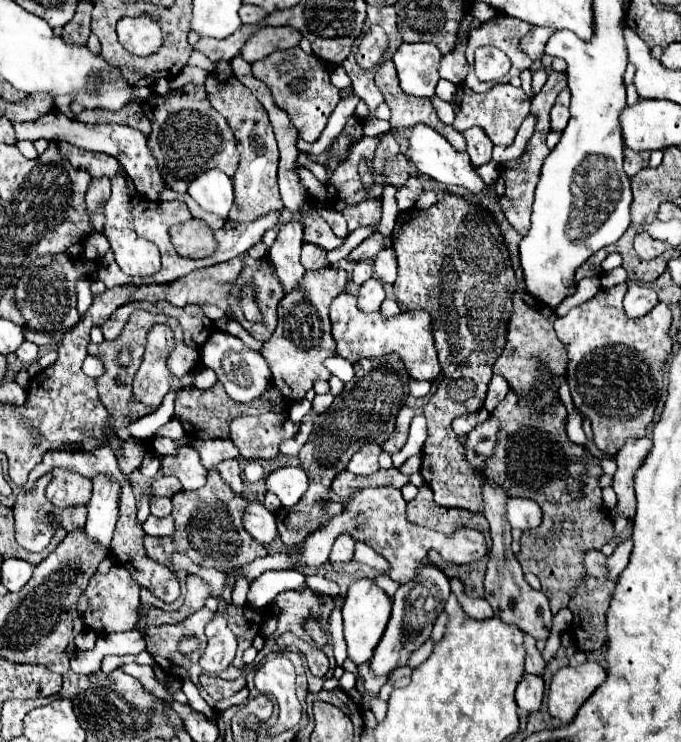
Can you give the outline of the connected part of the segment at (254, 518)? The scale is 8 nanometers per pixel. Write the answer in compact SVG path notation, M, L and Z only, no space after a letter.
M251 502L247 512L245 512L245 518L243 518L243 524L247 528L247 532L257 540L261 542L263 546L271 544L275 538L277 538L277 526L275 526L275 516L261 504L257 502Z

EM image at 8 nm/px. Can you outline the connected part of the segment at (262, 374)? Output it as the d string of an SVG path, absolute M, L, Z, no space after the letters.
M221 330L211 332L211 338L207 338L207 342L201 346L201 360L207 368L211 368L217 374L219 382L225 386L225 392L235 402L247 404L259 398L271 386L271 370L265 358L259 352L249 350L239 338L227 332L221 332Z

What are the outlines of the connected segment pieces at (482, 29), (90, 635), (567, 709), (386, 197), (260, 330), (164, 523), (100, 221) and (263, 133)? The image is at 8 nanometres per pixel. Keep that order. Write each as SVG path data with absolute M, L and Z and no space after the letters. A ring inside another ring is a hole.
M497 16L485 24L481 24L479 28L475 28L469 36L485 36L485 46L497 46L501 48L509 58L511 58L511 70L507 76L503 76L497 82L473 82L473 90L475 92L485 92L487 88L495 86L495 84L503 84L509 82L513 76L519 76L525 68L531 68L531 58L519 48L519 40L531 30L531 24L527 22L519 22L517 18L511 16Z
M82 631L75 638L75 647L77 651L92 650L94 648L94 641L96 641L96 634L94 631Z
M585 662L579 666L561 668L549 686L549 714L559 718L563 724L569 724L583 702L603 684L607 672L597 662Z
M383 184L382 186L382 217L379 224L379 232L386 236L390 236L393 232L397 216L400 214L395 198L397 190L389 184Z
M245 256L243 258L243 272L237 276L230 294L229 308L231 308L233 320L237 320L253 338L257 338L261 342L271 338L271 330L276 328L278 321L277 306L285 292L283 292L283 286L275 274L275 268L269 257L265 256L255 260L251 256ZM247 283L255 286L255 301L263 315L261 324L251 324L241 316L243 312L239 310L241 298L238 293Z
M149 516L145 522L143 522L143 530L149 534L149 536L167 536L171 534L173 530L173 518L171 520L159 520L155 516Z
M93 178L89 182L89 190L87 190L87 208L89 208L89 214L91 214L91 220L93 220L93 226L95 230L103 230L103 224L105 224L105 202L111 194L111 184L109 184L109 178Z
M225 60L217 62L217 68L207 74L205 88L207 88L207 100L211 102L211 106L227 118L231 130L235 132L237 150L241 156L239 168L233 176L235 202L229 210L229 220L253 222L255 218L261 218L269 212L281 212L283 202L279 198L279 188L277 188L279 150L277 150L277 140L273 138L273 128L265 108L251 94L251 90L235 78L231 64Z

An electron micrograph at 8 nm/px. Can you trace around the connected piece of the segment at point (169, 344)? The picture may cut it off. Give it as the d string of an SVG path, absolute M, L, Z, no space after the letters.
M156 325L147 335L141 368L133 382L133 398L153 410L157 410L167 392L193 384L193 374L177 378L167 370L167 359L174 345L172 330Z

